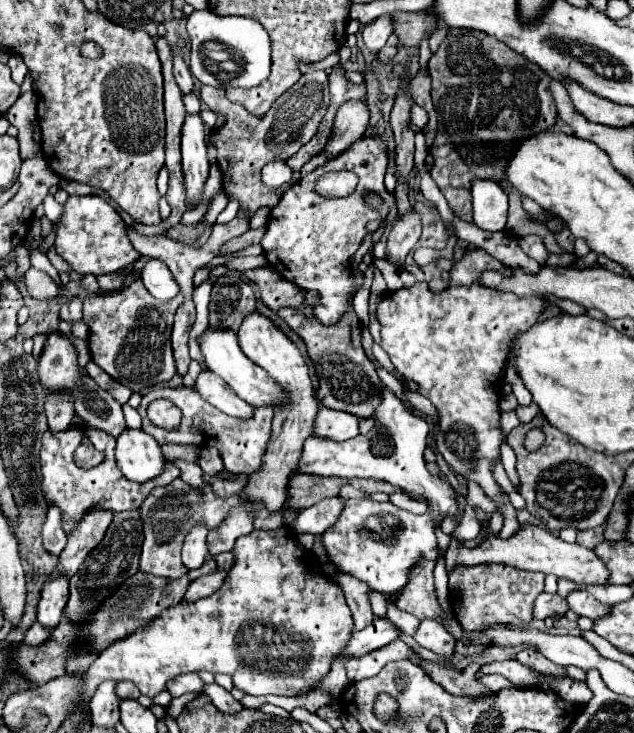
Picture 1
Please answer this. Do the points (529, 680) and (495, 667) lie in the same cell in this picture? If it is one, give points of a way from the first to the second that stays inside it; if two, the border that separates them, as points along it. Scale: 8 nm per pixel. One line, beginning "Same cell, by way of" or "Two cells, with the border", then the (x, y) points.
Same cell, by way of (513, 666)

